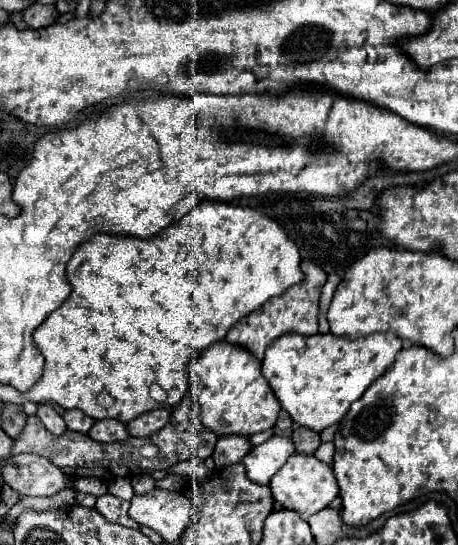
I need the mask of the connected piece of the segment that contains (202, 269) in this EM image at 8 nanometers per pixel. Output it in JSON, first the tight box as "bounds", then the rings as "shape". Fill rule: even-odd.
{"bounds":[23,200,303,424],"shape":[[[205,200],[205,202],[197,204],[179,222],[173,222],[171,226],[167,226],[163,232],[155,234],[149,240],[139,240],[139,238],[133,238],[133,236],[111,236],[111,234],[93,236],[89,242],[85,242],[85,244],[81,244],[77,248],[77,252],[73,254],[73,258],[67,264],[67,272],[65,274],[67,274],[67,280],[71,284],[69,298],[53,314],[49,314],[47,320],[33,332],[33,340],[37,344],[39,352],[45,358],[45,374],[43,374],[43,378],[39,380],[39,384],[35,388],[31,388],[27,394],[23,394],[23,400],[25,402],[37,402],[37,404],[39,402],[53,402],[53,404],[59,404],[65,410],[79,408],[87,416],[91,416],[95,420],[113,418],[113,420],[119,420],[119,422],[127,424],[129,420],[133,420],[133,418],[149,412],[149,410],[155,410],[155,408],[161,406],[161,404],[157,404],[157,402],[153,402],[149,398],[149,386],[155,382],[169,396],[165,400],[165,406],[173,408],[173,406],[177,406],[181,402],[183,394],[189,388],[187,386],[187,368],[189,368],[189,364],[197,356],[201,356],[201,352],[205,348],[209,348],[215,342],[221,342],[225,338],[225,334],[229,332],[229,328],[239,318],[243,318],[243,316],[251,314],[253,310],[261,308],[269,298],[281,296],[289,286],[301,284],[303,282],[303,272],[299,268],[299,262],[301,262],[301,258],[299,258],[299,250],[297,250],[295,242],[289,240],[285,230],[275,220],[271,220],[271,218],[259,214],[256,209],[247,206],[241,207],[241,205],[213,202],[213,200]]]}

